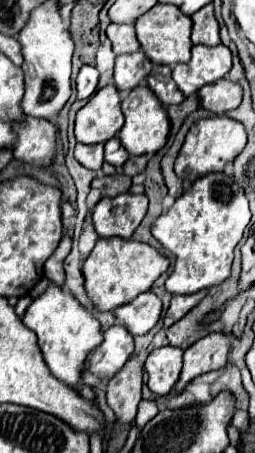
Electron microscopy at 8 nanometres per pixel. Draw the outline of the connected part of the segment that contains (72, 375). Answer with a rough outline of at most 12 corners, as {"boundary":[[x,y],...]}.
{"boundary":[[49,283],[25,311],[49,371],[79,383],[99,321]]}

